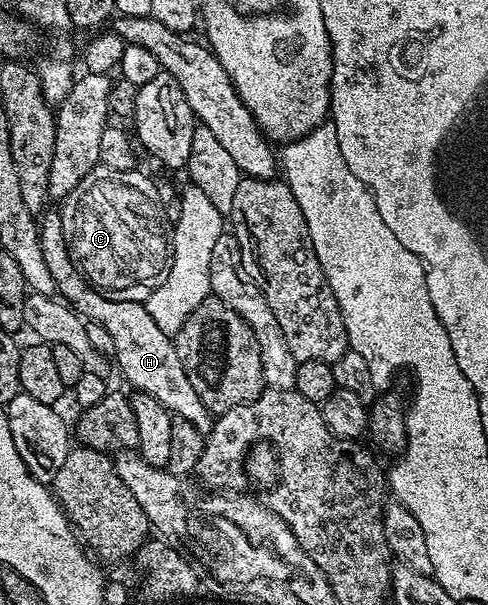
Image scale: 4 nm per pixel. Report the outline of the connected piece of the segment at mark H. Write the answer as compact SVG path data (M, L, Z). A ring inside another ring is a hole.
M47 209L41 215L38 227L42 258L54 279L57 295L71 305L85 321L96 321L109 331L113 336L116 352L114 362L117 362L125 378L134 386L133 389L150 394L156 401L160 401L168 412L175 417L186 418L197 430L206 434L212 428L213 415L186 378L173 337L163 334L155 325L154 318L151 318L143 301L108 299L87 282L69 253L57 209Z

